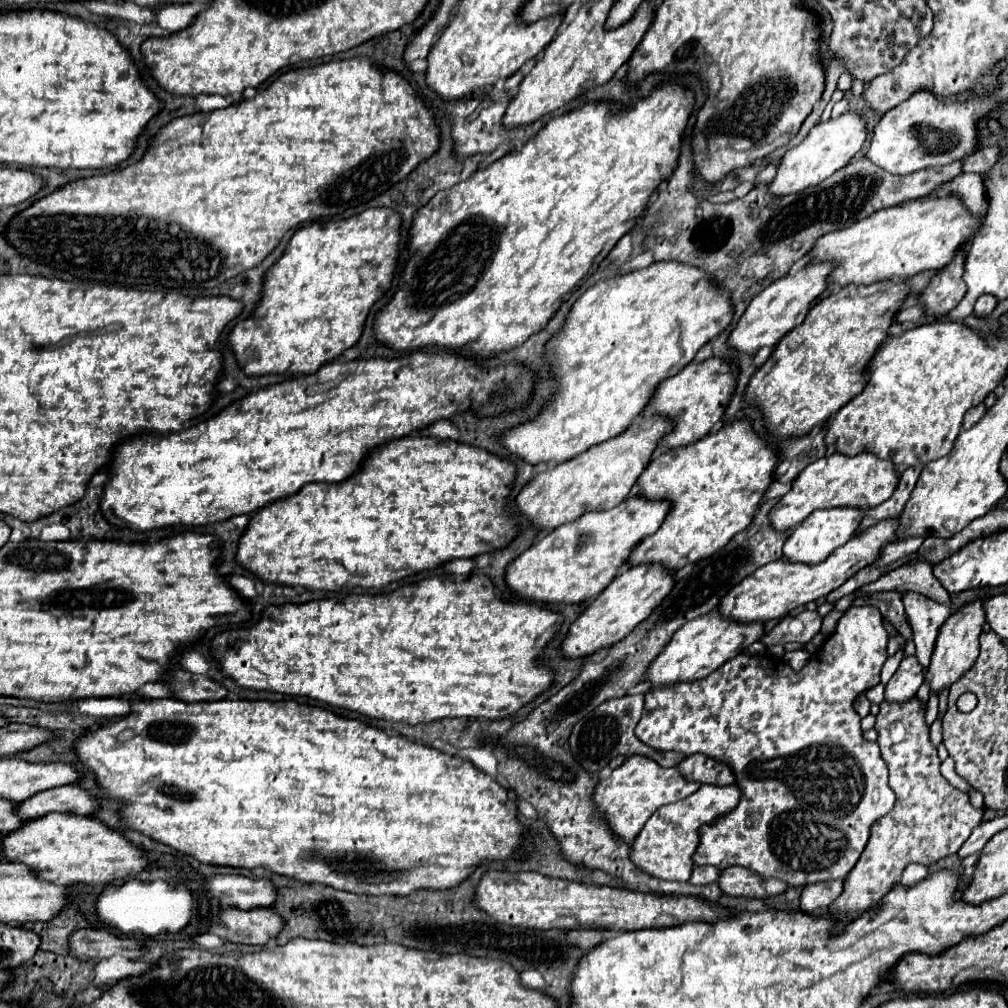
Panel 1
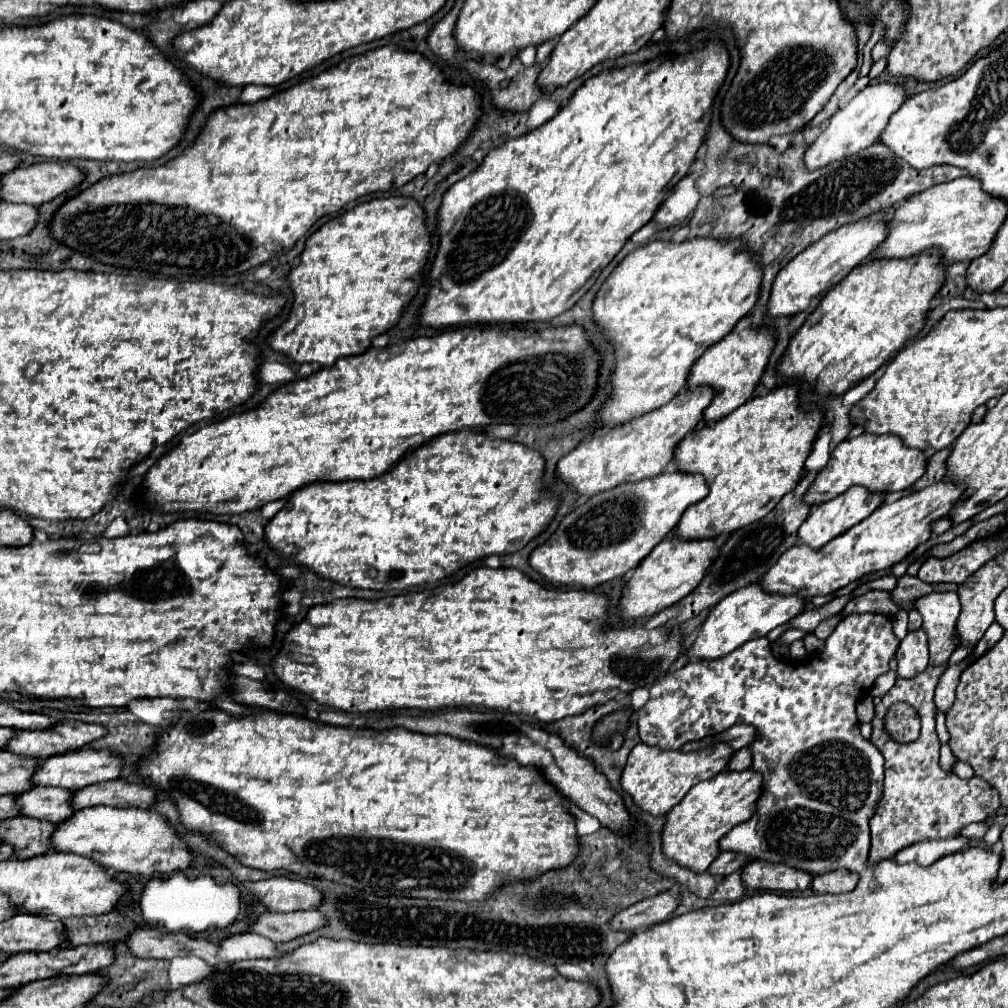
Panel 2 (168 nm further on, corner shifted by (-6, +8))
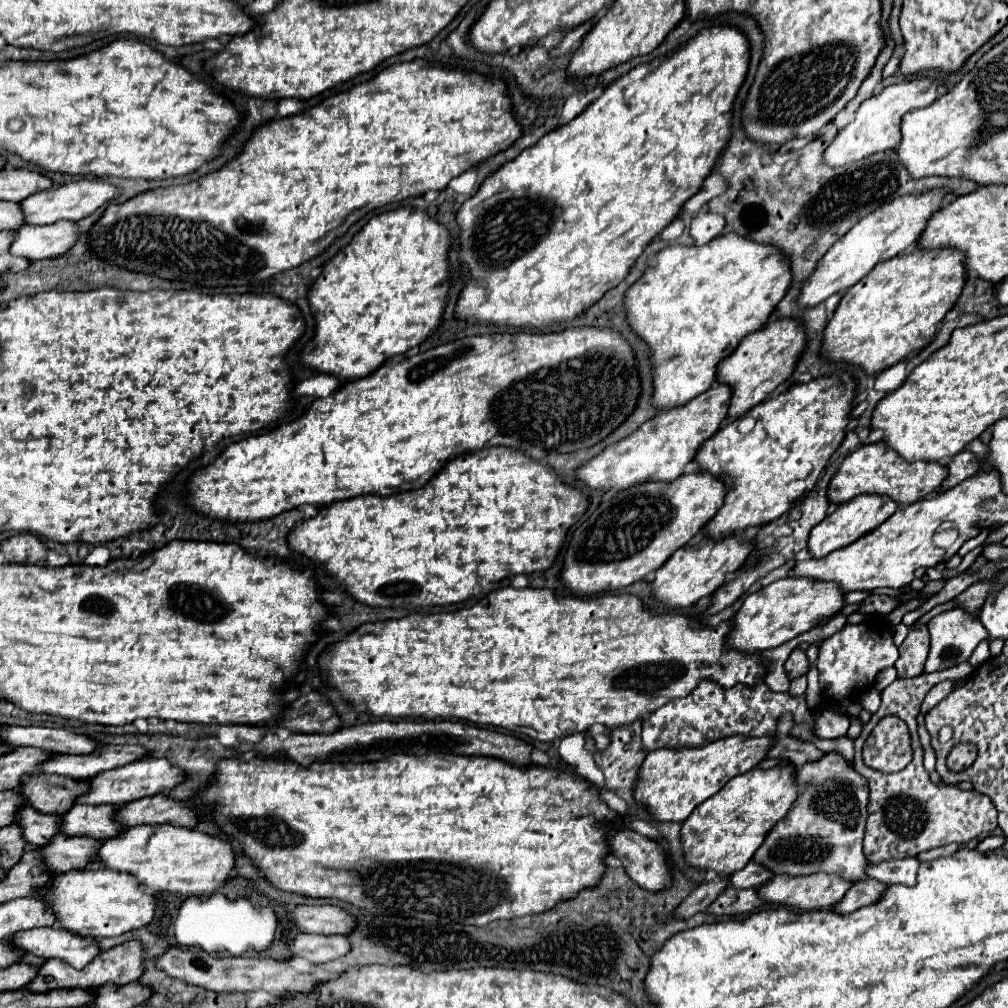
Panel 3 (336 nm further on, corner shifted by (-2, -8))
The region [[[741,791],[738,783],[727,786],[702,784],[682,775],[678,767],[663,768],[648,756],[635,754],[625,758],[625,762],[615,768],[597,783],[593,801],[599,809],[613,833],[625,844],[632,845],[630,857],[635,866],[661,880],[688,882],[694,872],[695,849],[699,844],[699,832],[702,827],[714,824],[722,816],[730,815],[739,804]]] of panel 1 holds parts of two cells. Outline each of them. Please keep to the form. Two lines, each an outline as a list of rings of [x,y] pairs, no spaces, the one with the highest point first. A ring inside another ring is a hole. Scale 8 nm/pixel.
[[[635,754],[626,757],[619,768],[615,768],[607,778],[597,783],[593,801],[607,819],[613,833],[625,844],[633,845],[645,823],[658,808],[687,798],[700,786],[702,786],[701,780],[690,780],[682,775],[678,767],[663,768],[652,758]]]
[[[738,783],[727,786],[702,784],[696,792],[681,801],[666,804],[649,818],[635,838],[630,857],[635,866],[661,880],[688,882],[694,872],[695,849],[702,827],[714,824],[722,816],[730,815],[739,804],[741,791]]]

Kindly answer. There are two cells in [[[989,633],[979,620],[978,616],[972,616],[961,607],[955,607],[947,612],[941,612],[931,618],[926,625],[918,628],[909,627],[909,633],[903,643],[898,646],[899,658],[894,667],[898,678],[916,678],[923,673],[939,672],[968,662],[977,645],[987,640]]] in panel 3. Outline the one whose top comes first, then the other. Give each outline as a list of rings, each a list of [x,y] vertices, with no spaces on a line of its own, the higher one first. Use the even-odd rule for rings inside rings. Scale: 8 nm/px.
[[[961,607],[941,612],[938,616],[931,618],[931,621],[926,625],[930,634],[931,648],[924,664],[924,673],[939,672],[963,662],[968,662],[977,645],[989,637],[989,633],[987,633],[979,617],[972,616]]]
[[[923,624],[918,628],[909,627],[907,637],[898,646],[899,658],[894,665],[898,678],[916,678],[923,674],[930,648],[928,626]]]

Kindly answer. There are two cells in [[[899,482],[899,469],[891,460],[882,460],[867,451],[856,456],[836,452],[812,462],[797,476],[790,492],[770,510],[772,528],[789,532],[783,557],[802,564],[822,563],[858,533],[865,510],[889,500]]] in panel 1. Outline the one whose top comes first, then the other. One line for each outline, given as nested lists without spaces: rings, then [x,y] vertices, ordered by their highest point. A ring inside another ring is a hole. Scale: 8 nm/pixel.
[[[836,452],[831,454],[831,456],[824,456],[824,458],[816,460],[816,462],[812,462],[812,464],[805,467],[795,479],[790,492],[787,492],[783,498],[779,499],[778,504],[770,510],[772,528],[778,532],[790,532],[791,529],[801,524],[814,510],[847,506],[866,510],[879,506],[880,503],[889,500],[899,482],[900,472],[898,467],[895,467],[891,460],[882,460],[877,455],[871,454],[871,452],[858,452],[856,456],[848,456]]]
[[[850,506],[814,510],[801,524],[789,532],[787,541],[782,548],[783,557],[790,562],[802,564],[822,563],[831,553],[858,533],[864,514],[864,509]]]

